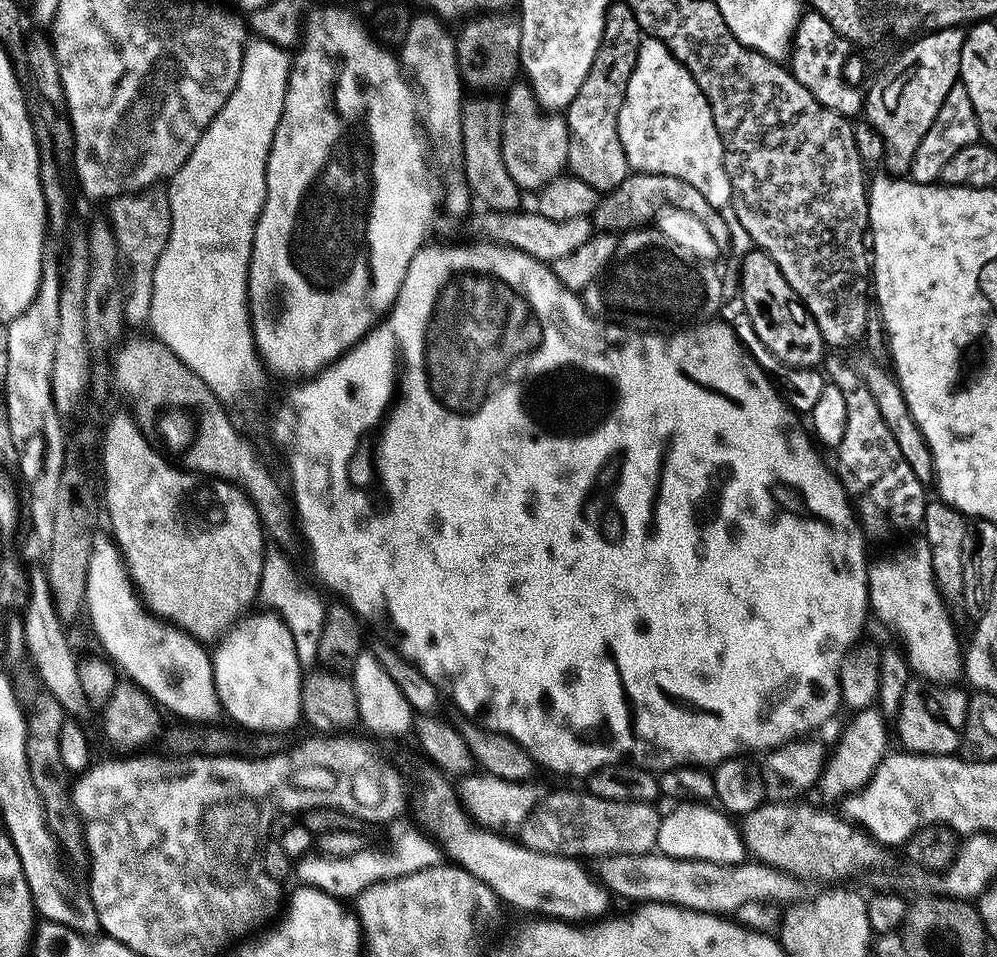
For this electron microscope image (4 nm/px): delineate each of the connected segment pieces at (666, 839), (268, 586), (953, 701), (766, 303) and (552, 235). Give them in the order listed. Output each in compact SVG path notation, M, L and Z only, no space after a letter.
M681 801L673 808L661 817L657 851L670 857L716 862L719 865L736 865L747 859L748 851L739 827L726 812L701 801Z
M272 546L264 553L262 562L262 582L260 583L259 599L264 600L263 607L277 613L281 620L292 631L296 653L301 665L308 666L316 660L316 651L320 641L320 631L324 628L325 601L320 601L314 593L302 588L296 581L296 574L292 570L292 564L280 548Z
M923 678L909 682L906 694L902 694L900 712L894 718L895 735L900 735L907 751L922 756L951 756L959 749L970 696L956 687L960 686L945 686Z
M760 249L746 253L740 266L742 310L750 318L754 332L779 361L792 368L817 369L824 361L826 345L818 325L792 290L774 260Z
M517 210L515 212L480 213L469 222L468 228L475 239L489 244L500 244L504 248L513 248L522 254L530 254L530 258L541 260L543 264L551 266L556 259L566 254L574 254L578 246L582 246L594 235L594 225L587 216L582 218L566 218L566 222L554 222L554 218L542 218L542 214L535 210Z

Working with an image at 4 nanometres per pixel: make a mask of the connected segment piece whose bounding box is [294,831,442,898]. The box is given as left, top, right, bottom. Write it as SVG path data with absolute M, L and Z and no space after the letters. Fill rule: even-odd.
M404 832L396 840L392 852L370 852L363 850L350 857L336 858L312 854L294 868L295 879L300 879L301 885L317 888L326 894L337 898L354 898L366 886L374 886L383 880L393 880L406 874L414 874L418 870L426 870L430 866L441 863L442 849L431 835L420 832Z

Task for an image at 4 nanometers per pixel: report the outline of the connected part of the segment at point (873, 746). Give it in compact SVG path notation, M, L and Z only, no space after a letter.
M873 706L870 708L861 708L853 716L856 717L854 717L853 720L850 721L849 724L845 726L844 733L842 733L841 736L837 738L836 749L834 749L833 752L831 749L830 755L827 757L826 763L824 765L824 773L820 775L820 782L818 785L818 792L821 792L821 794L824 795L826 799L836 800L836 802L843 801L844 797L851 794L851 792L856 792L857 790L859 790L859 788L864 788L866 786L866 782L870 782L870 778L873 776L873 774L876 773L876 771L878 770L878 766L881 764L882 761L884 761L884 757L886 753L889 751L888 732L890 736L890 730L889 727L887 730L887 728L884 726L884 723L886 723L886 717L884 713L880 711L879 707Z

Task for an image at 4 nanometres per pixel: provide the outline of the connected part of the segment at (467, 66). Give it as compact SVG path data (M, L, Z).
M504 12L476 14L465 19L460 33L455 33L456 61L461 81L480 94L500 94L512 87L521 71L519 60L520 21Z

